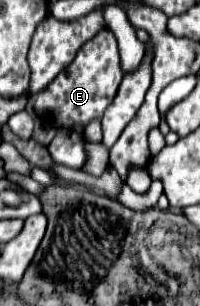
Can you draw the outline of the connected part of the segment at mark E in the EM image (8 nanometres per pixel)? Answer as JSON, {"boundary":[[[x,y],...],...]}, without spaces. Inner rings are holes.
{"boundary":[[[102,28],[94,38],[82,44],[74,60],[42,92],[28,98],[26,112],[34,118],[36,124],[32,140],[40,146],[48,146],[56,136],[58,126],[68,130],[76,126],[86,128],[92,120],[102,120],[104,110],[114,100],[120,82],[122,82],[122,70],[120,70],[116,36],[108,28]],[[42,114],[48,116],[50,120],[42,122]]]}

